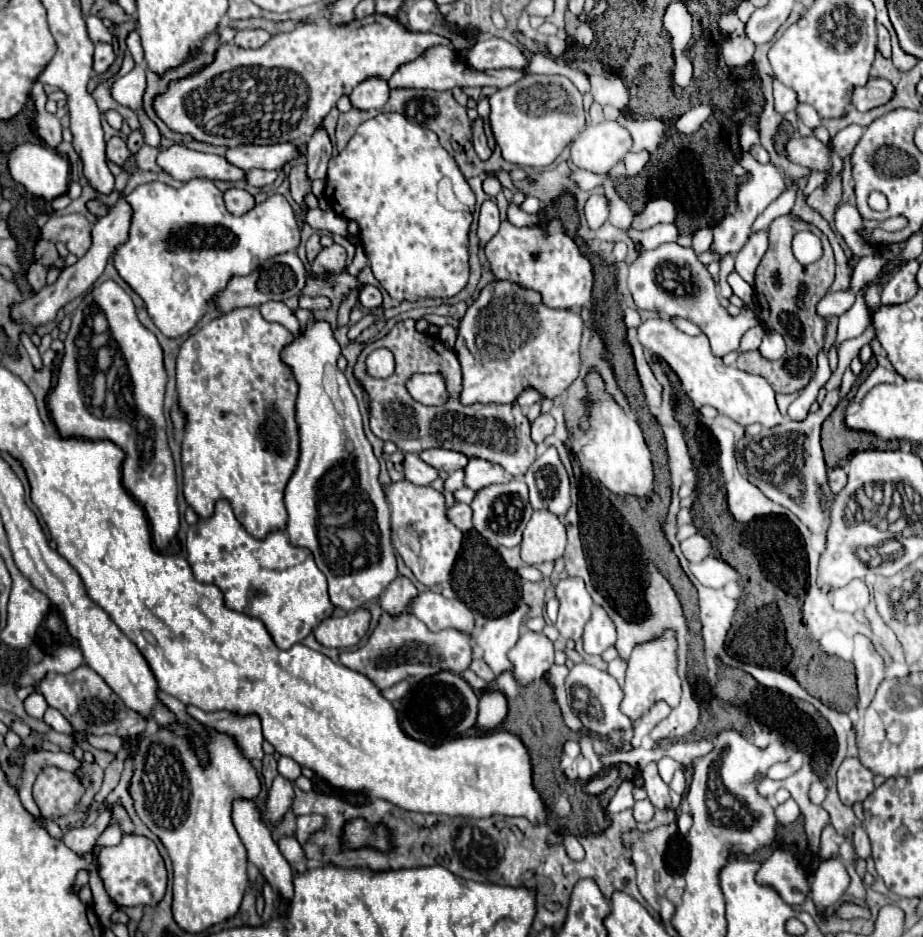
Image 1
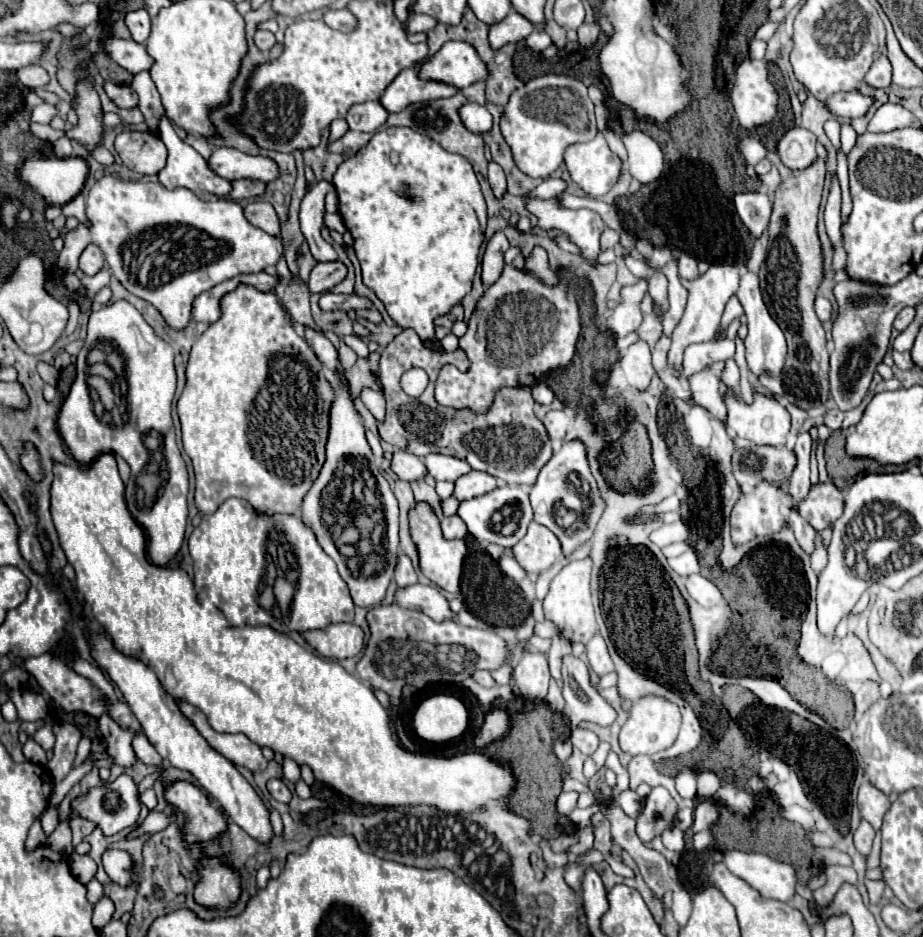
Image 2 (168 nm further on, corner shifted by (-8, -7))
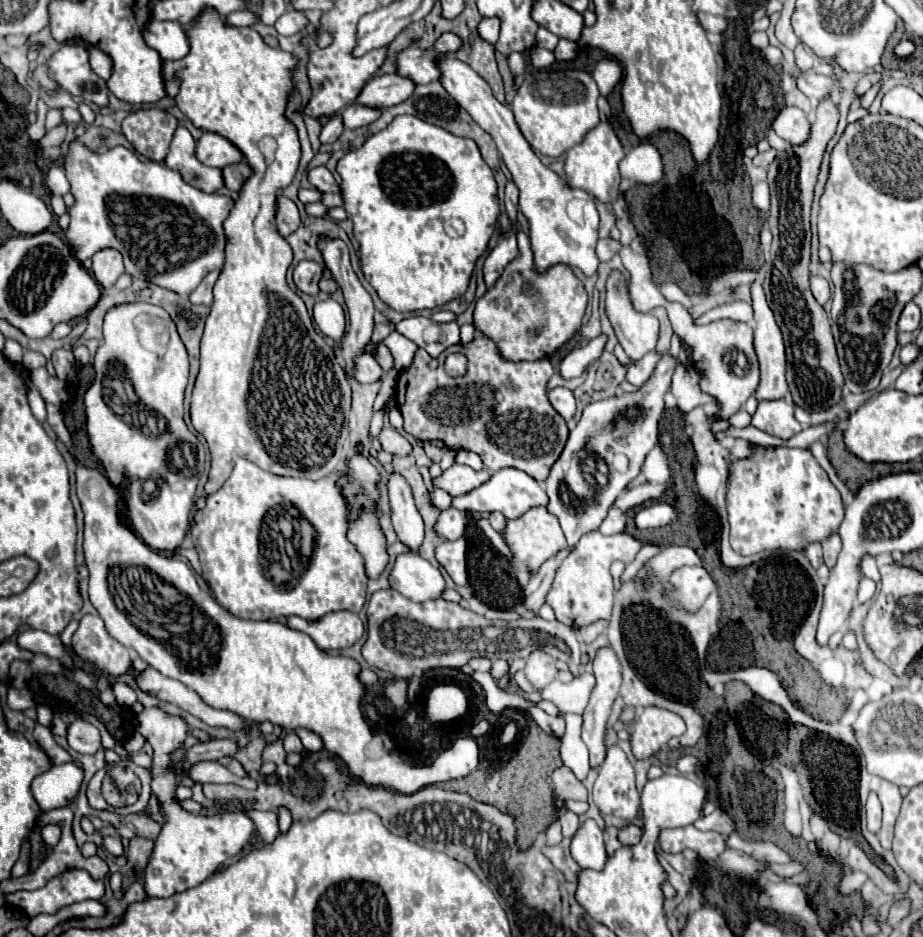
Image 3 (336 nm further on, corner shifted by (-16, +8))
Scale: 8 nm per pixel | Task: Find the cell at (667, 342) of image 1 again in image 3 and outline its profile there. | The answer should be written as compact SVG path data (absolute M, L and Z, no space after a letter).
M784 399L760 401L756 413L752 415L752 425L782 439L790 439L802 431L802 425L794 417L794 405L786 403Z

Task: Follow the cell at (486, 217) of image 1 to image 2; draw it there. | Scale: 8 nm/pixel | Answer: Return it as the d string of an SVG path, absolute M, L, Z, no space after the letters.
M496 232L486 246L482 258L482 284L492 286L504 270L504 252L510 248L504 232Z

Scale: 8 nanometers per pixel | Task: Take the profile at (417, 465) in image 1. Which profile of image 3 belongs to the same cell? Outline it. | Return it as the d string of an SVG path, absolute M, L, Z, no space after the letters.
M384 427L380 433L380 441L382 441L382 449L398 455L398 457L406 457L412 453L412 445L408 443L408 439L404 435L400 435L396 429L392 427Z

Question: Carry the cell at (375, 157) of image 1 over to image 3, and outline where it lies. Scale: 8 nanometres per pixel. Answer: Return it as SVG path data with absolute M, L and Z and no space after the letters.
M398 115L394 117L394 121L370 135L366 139L366 143L360 149L348 151L340 161L338 161L338 173L342 177L342 197L344 197L344 209L348 211L352 223L354 223L354 237L360 243L360 263L362 263L362 271L364 277L370 281L370 285L378 291L380 299L384 303L388 303L392 309L402 311L402 313L410 313L410 311L424 311L424 309L434 309L434 307L442 307L446 303L450 303L456 297L462 297L468 289L474 265L478 261L478 257L486 251L488 241L494 233L494 225L498 219L498 199L497 183L494 178L494 173L486 161L482 159L478 145L472 139L464 139L464 137L456 137L450 131L436 127L432 123L426 123L414 115Z

